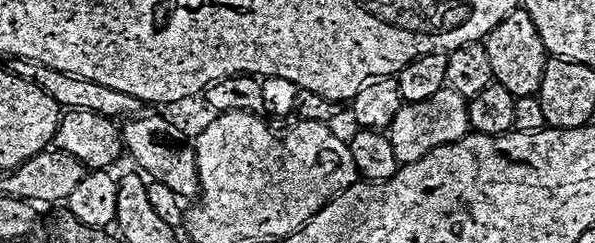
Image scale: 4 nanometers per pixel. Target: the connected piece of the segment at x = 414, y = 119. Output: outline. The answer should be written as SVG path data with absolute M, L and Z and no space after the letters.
M447 87L434 91L430 99L401 104L400 110L394 115L386 130L390 146L394 149L394 155L397 156L400 165L409 165L422 159L422 155L434 151L434 147L452 145L468 132L470 126L467 100Z

